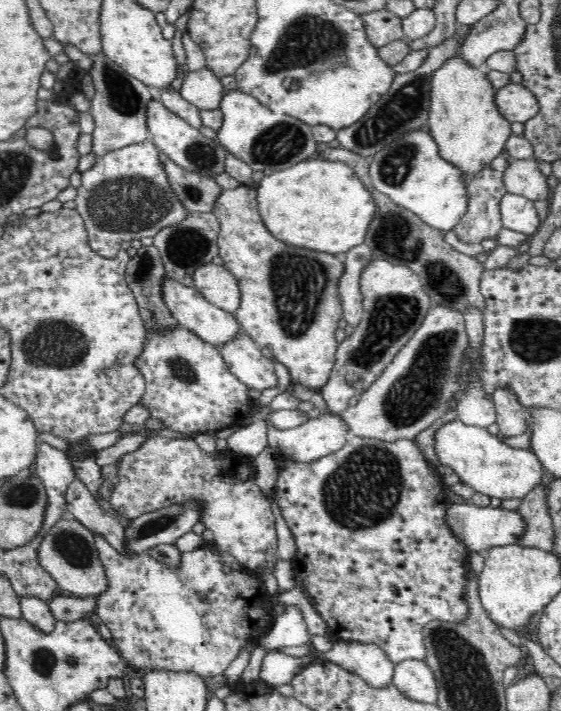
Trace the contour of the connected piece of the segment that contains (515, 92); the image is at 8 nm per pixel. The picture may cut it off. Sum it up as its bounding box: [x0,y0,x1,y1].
[493,82,537,122]

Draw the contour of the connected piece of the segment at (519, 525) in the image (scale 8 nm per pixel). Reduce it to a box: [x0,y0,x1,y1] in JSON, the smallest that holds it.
[446,503,524,553]

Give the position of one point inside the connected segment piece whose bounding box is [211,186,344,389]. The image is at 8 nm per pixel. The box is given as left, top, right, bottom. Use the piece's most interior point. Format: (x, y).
(289, 302)

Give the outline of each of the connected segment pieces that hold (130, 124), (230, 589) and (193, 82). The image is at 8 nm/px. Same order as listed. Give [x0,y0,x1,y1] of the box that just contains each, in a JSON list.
[[88,54,157,156],[95,533,274,679],[180,66,226,110]]

